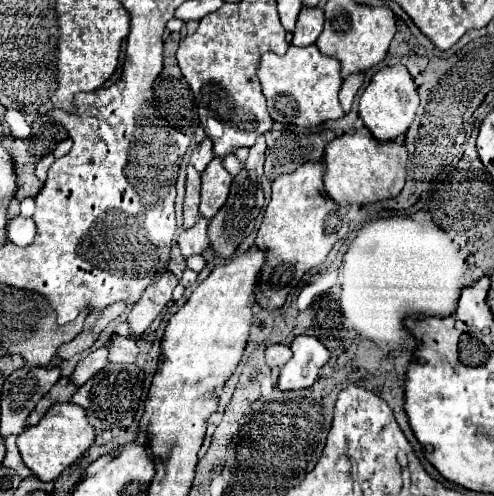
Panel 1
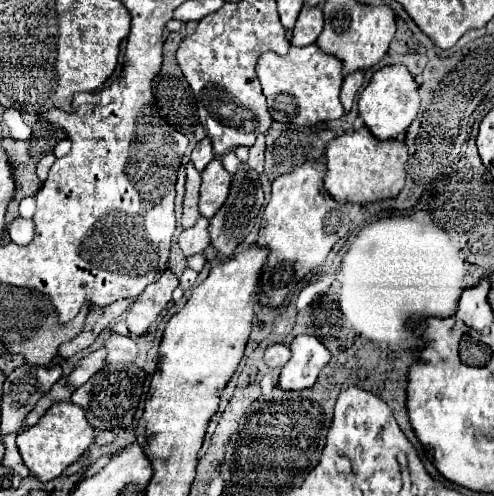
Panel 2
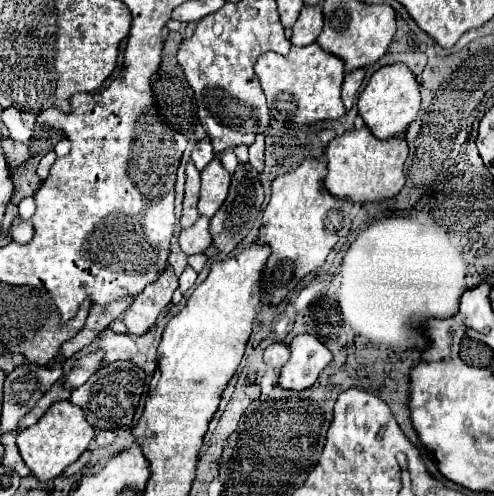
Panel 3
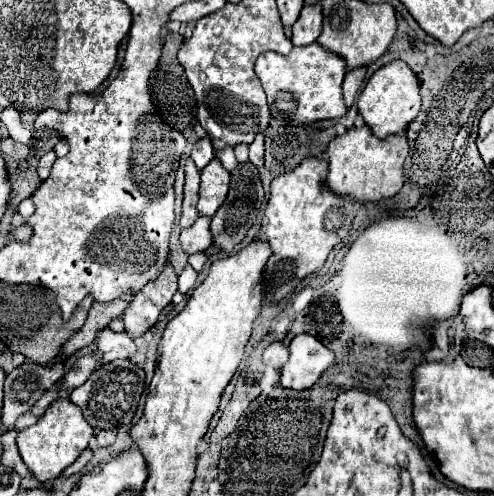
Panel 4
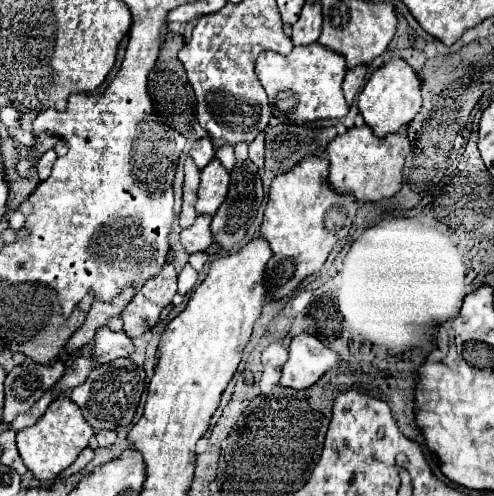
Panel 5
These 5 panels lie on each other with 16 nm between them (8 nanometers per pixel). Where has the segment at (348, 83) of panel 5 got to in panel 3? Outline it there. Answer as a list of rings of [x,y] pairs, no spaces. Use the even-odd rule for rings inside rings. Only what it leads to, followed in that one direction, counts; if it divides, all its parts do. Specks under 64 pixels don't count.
[[[358,70],[358,72],[350,72],[350,76],[344,78],[344,84],[342,84],[342,102],[344,102],[344,108],[346,110],[352,108],[354,96],[360,90],[360,84],[364,80],[364,74],[366,74],[364,70]]]

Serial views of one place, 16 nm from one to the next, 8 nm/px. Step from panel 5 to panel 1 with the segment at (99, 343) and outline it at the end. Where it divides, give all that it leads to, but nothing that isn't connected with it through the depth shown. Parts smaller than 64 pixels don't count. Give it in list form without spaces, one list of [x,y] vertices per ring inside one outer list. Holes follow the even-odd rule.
[[[112,334],[106,340],[106,348],[110,352],[110,362],[120,362],[120,364],[134,364],[140,352],[134,338],[124,338],[118,334]]]

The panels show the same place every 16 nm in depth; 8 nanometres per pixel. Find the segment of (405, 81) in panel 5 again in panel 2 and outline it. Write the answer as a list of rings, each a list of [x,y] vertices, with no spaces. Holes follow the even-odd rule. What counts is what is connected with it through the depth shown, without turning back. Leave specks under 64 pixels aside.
[[[404,64],[380,68],[372,76],[370,84],[364,88],[364,92],[360,94],[360,100],[358,100],[360,116],[378,140],[390,140],[390,138],[404,136],[406,130],[410,128],[414,116],[416,116],[418,106],[420,106],[418,86],[416,86],[412,74],[408,72],[408,68]]]

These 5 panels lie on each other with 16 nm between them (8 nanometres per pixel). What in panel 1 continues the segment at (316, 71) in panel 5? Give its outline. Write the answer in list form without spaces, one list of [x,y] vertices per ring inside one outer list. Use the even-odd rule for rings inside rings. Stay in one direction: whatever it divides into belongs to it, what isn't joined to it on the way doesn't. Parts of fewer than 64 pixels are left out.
[[[314,44],[306,48],[290,46],[284,56],[272,52],[264,54],[258,68],[258,78],[274,122],[312,128],[326,120],[338,120],[344,116],[344,110],[338,102],[338,92],[342,86],[340,62],[324,56]]]

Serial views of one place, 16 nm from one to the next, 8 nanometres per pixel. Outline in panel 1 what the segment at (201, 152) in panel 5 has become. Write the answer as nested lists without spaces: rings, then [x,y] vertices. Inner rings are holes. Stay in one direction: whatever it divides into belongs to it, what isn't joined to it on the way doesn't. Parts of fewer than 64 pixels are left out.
[[[206,138],[202,144],[198,144],[192,152],[192,158],[190,158],[190,164],[198,170],[198,172],[204,172],[206,166],[210,164],[210,160],[214,158],[214,152],[212,152],[212,142]]]

